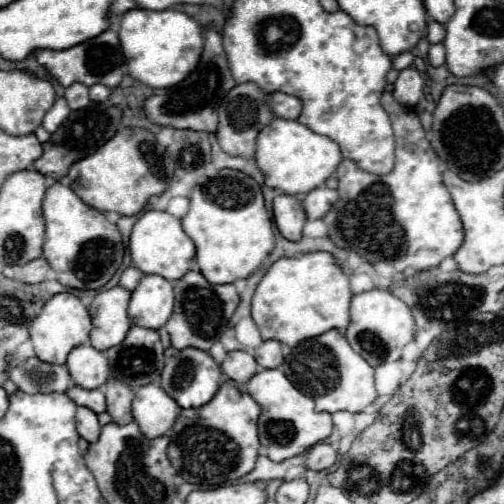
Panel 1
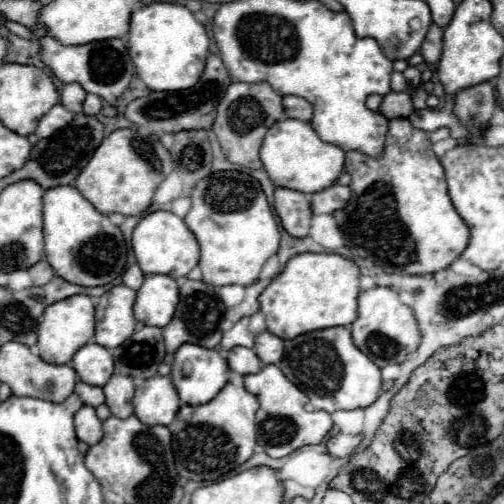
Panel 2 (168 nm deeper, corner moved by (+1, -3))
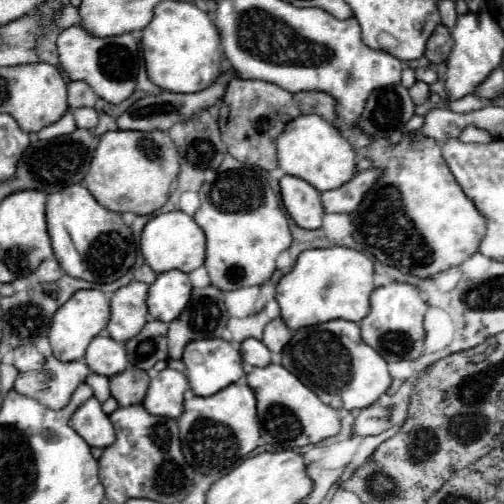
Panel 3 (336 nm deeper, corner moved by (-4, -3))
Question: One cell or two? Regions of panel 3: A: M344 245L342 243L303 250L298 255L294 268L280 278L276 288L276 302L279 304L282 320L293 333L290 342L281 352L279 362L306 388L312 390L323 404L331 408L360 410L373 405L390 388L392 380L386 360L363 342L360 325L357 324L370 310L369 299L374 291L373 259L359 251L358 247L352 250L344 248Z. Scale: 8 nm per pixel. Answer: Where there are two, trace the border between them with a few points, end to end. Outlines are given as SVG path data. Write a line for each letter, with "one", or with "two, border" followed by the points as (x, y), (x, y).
A: two, border (356, 323), (347, 319), (332, 319), (300, 327), (293, 331)

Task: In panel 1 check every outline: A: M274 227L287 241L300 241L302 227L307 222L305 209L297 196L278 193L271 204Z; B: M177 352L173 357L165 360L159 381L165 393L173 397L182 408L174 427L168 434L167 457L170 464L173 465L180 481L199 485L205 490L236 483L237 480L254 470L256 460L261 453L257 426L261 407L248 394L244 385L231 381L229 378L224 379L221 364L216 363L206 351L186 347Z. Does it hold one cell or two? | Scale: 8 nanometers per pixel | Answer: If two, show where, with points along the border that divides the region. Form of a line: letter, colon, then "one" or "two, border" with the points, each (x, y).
A: one
B: two, border (224, 379), (208, 402), (200, 407), (182, 409)

